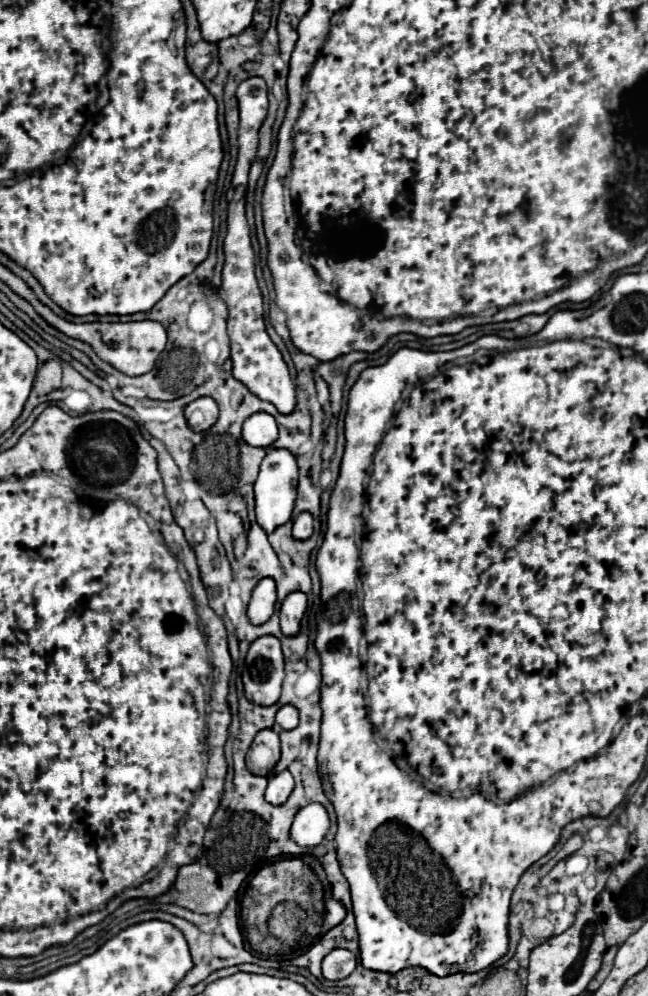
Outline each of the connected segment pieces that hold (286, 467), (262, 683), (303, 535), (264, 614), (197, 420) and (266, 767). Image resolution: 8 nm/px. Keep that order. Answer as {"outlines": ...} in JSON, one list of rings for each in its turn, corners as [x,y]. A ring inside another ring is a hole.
{"outlines":[[[[268,448],[262,464],[260,474],[254,482],[254,496],[256,496],[256,522],[270,534],[280,524],[288,522],[292,516],[294,500],[296,500],[296,482],[298,482],[298,466],[294,456],[288,450]]],[[[260,636],[250,644],[246,670],[242,674],[246,698],[252,704],[272,706],[280,698],[284,680],[284,658],[276,636]]],[[[300,512],[294,520],[292,526],[292,536],[298,540],[306,540],[312,534],[312,514],[310,512]]],[[[262,578],[250,598],[248,618],[252,624],[264,624],[276,606],[276,584],[272,578]]],[[[196,398],[184,408],[184,414],[194,432],[206,432],[218,420],[218,406],[212,398]]],[[[272,728],[258,732],[258,736],[254,738],[254,742],[248,750],[248,756],[246,756],[248,770],[256,776],[266,776],[278,760],[280,760],[278,734]]]]}

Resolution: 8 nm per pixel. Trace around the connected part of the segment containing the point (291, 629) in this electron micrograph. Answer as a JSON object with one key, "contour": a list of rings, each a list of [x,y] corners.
{"contour":[[[290,592],[280,606],[280,626],[282,634],[294,636],[300,630],[300,620],[306,612],[306,594],[304,592]]]}

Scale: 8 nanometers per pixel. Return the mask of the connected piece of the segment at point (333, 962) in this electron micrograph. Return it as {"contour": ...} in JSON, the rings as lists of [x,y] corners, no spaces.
{"contour":[[[334,950],[322,962],[322,976],[326,980],[342,980],[356,968],[356,956],[350,950]]]}

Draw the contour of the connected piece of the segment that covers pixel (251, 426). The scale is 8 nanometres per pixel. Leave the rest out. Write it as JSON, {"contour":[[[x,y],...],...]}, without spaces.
{"contour":[[[256,412],[244,420],[242,426],[242,438],[250,446],[268,448],[278,438],[278,426],[272,414],[268,412]]]}

